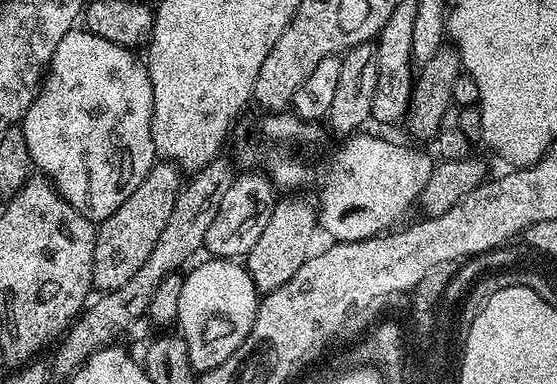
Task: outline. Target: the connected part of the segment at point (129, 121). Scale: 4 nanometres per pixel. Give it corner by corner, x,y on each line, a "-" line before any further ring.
85,27
70,29
68,35
64,35
64,39
60,39
60,43
56,43
56,51
52,55
48,72
45,74
38,94
35,95
32,107
28,107
28,111
20,122
24,139
28,143
28,151
31,152
33,168
41,176
47,178
50,184
57,189
58,194
72,207
76,207
76,211
84,214
91,223
100,223
104,219
108,219
108,215
112,215
112,211
116,211
120,207
120,203
124,203
124,199
128,199
128,195
132,195
132,191
136,191
136,187
140,187
144,175
148,175
150,168
156,164
156,154
152,143
152,115
154,114
152,83
145,64
139,58
137,61
134,56
135,54
131,50
112,43
107,37
91,33

